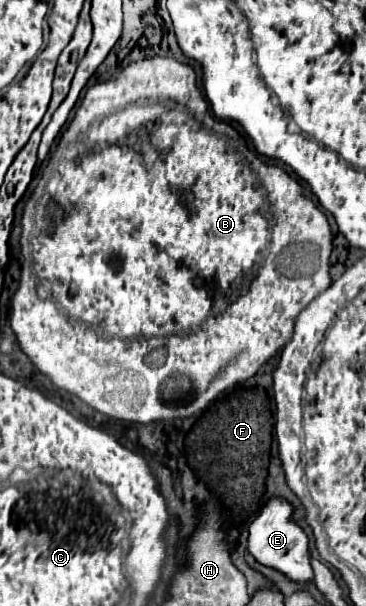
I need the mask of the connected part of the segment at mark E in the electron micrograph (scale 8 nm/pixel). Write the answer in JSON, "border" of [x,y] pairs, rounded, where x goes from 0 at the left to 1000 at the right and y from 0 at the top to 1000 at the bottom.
{"border":[[[724,822],[708,848],[680,865],[680,901],[675,908],[724,934],[768,941],[806,960],[839,960],[855,954],[844,931],[844,888],[811,861],[801,861],[806,838],[779,822]]]}

